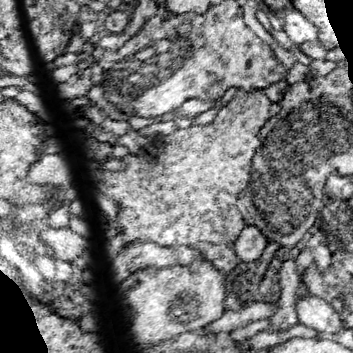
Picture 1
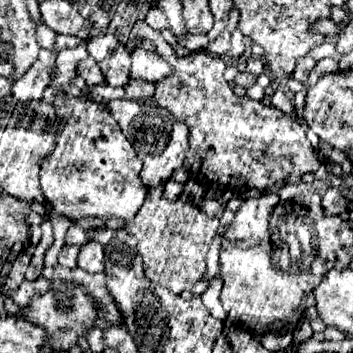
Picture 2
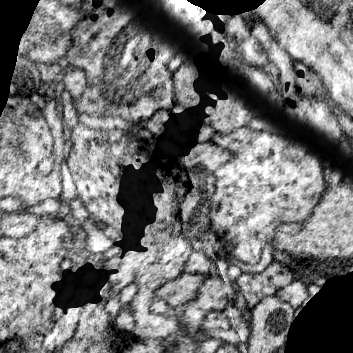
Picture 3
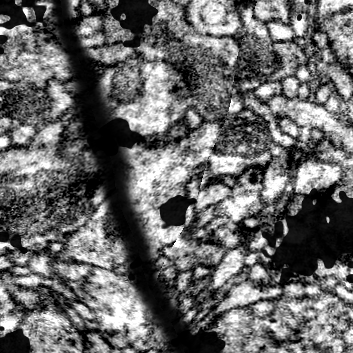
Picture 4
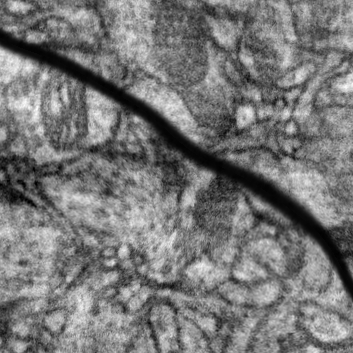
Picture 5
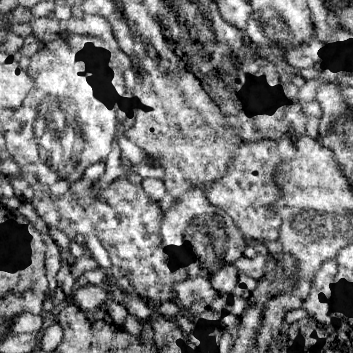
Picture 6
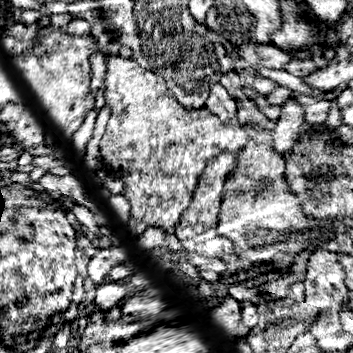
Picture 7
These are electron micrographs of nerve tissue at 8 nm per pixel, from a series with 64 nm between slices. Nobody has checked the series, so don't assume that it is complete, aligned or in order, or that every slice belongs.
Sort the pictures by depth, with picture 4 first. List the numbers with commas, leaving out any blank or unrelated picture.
4, 1, 7, 6, 5, 2, 3

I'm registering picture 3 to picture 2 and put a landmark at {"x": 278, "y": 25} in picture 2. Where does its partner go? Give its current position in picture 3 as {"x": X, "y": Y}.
{"x": 30, "y": 280}

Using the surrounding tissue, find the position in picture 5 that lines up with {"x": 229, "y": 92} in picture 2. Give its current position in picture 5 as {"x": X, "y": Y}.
{"x": 147, "y": 250}

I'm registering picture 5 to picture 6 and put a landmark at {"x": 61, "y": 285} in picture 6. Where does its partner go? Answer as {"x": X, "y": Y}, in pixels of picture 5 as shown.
{"x": 71, "y": 269}

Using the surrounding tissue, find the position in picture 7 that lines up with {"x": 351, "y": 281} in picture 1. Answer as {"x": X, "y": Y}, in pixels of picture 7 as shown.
{"x": 307, "y": 42}

